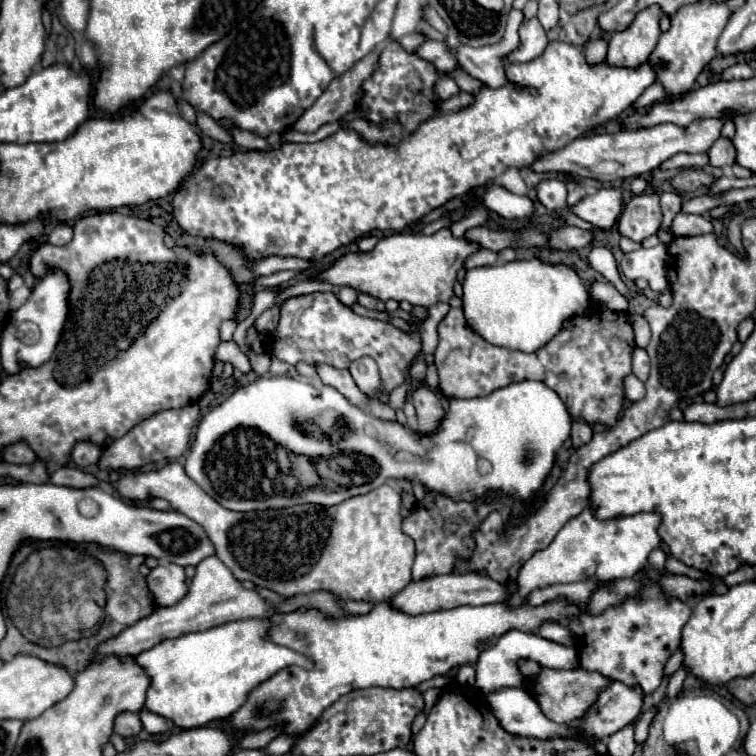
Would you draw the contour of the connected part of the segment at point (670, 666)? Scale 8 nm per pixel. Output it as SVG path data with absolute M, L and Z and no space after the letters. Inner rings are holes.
M676 650L676 652L670 656L670 660L668 660L668 664L666 664L664 674L672 676L672 674L682 666L682 660L684 660L684 652L682 652L682 650Z

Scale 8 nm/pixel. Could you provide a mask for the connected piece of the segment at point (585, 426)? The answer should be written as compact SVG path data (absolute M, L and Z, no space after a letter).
M576 420L574 426L572 426L572 444L574 444L574 448L584 446L590 440L592 440L592 426L584 420Z

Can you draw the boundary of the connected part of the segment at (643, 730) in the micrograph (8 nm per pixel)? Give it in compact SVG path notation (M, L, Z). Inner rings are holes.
M656 708L644 712L644 714L638 718L638 722L636 722L636 742L638 742L638 744L642 744L642 742L646 740L646 736L648 736L648 726L650 726L650 722L652 722L652 712L656 712Z

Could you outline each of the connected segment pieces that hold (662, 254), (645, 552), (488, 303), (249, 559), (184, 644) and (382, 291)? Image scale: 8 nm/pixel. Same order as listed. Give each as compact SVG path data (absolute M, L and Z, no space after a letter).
M662 242L654 248L638 248L622 256L620 268L628 280L644 278L654 292L662 292L662 290L668 290L666 254L668 254L668 248Z
M590 506L584 508L580 516L568 520L568 524L556 534L556 540L544 552L536 552L536 556L532 556L528 564L524 564L516 580L518 590L508 600L508 608L520 606L524 598L532 592L532 588L536 588L536 584L558 584L586 580L592 576L600 576L600 580L636 576L638 572L646 570L650 552L662 546L662 538L658 536L660 522L662 516L658 512L640 512L634 516L598 520Z
M538 258L472 268L462 286L470 328L490 344L510 350L536 352L564 328L566 320L590 312L590 296L578 274L564 264L550 266Z
M168 462L160 470L140 472L140 474L124 474L118 482L112 482L114 490L132 502L142 502L150 498L164 498L170 506L196 520L206 532L212 544L216 544L216 556L232 568L232 574L238 580L250 580L258 586L270 588L276 594L296 596L310 594L314 590L330 590L344 600L370 600L370 602L386 602L396 592L406 588L412 582L412 562L414 562L414 540L402 532L402 516L400 516L400 490L382 484L380 488L352 496L342 504L324 508L316 504L296 504L278 510L256 510L256 512L232 512L220 506L212 496L208 496L192 478L186 476L182 464Z
M268 618L234 620L204 632L164 640L156 648L142 652L136 662L152 680L144 706L168 716L180 728L198 728L232 716L246 702L248 694L276 672L288 666L314 668L314 662L302 652L268 640L270 630L272 622Z
M442 228L432 236L414 236L396 232L378 240L372 252L346 254L320 274L320 280L328 280L334 286L352 286L356 292L368 292L378 300L406 300L412 306L432 306L436 302L448 302L454 296L454 282L464 260L478 252L480 244L466 238L454 238L450 228Z

